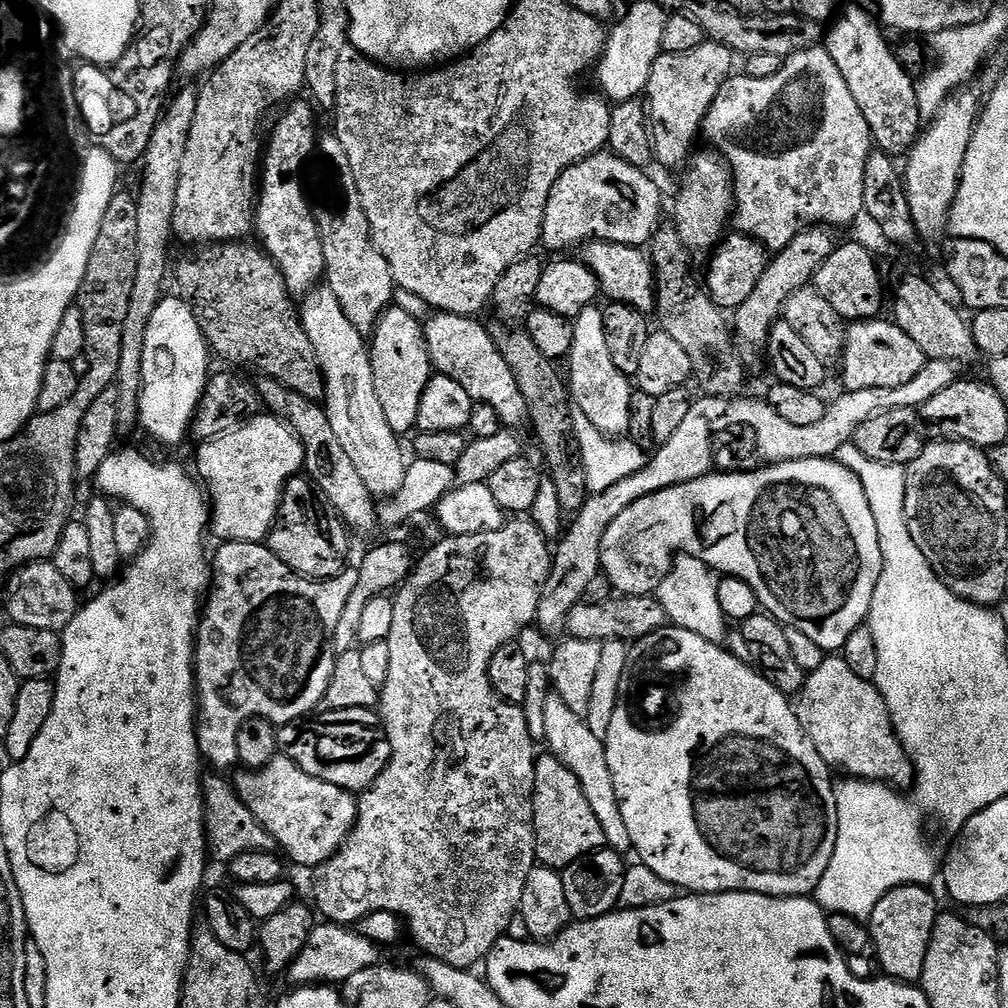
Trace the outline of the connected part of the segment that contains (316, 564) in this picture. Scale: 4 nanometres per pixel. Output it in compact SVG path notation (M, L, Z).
M307 475L290 478L284 488L280 513L268 535L266 546L286 566L309 578L321 582L331 581L344 568L344 555L348 552L346 525L333 508L322 490Z

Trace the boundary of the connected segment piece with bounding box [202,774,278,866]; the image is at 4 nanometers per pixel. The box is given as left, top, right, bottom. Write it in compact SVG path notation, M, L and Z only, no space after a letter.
M220 774L205 775L202 780L204 790L204 831L208 833L208 854L213 861L216 860L224 866L231 865L238 854L251 852L276 852L278 845L276 839L268 833L266 826L254 818L250 806L242 802L231 783L224 781Z

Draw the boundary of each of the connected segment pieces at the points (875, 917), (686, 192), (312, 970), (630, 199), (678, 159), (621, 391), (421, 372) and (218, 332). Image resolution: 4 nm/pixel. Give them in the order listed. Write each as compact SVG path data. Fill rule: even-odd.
M907 884L890 890L874 906L866 923L870 933L870 944L876 948L876 960L885 977L899 980L901 984L915 985L924 979L926 950L932 941L932 931L936 925L938 909L936 900L923 884Z
M712 150L707 151L700 153L697 151L691 157L690 163L683 169L684 181L681 182L680 193L676 196L676 232L680 235L681 242L685 244L681 245L692 254L711 253L724 239L726 235L724 227L730 224L730 217L734 212L732 170L723 155Z
M317 923L315 930L308 935L308 945L298 954L298 958L288 968L286 979L292 986L310 984L327 984L343 986L347 980L354 978L358 970L374 968L381 963L381 949L359 931L343 928L340 924Z
M610 150L595 152L593 156L587 156L585 160L579 160L567 168L558 182L554 182L544 207L544 225L540 231L543 247L575 249L590 240L618 242L635 248L647 245L647 240L655 234L660 224L660 188L648 174L630 166L630 162L618 158Z
M705 39L702 46L694 46L694 50L686 50L686 54L664 52L654 62L650 70L650 82L646 89L646 107L648 128L652 132L652 154L657 165L660 163L668 168L678 167L679 169L689 159L693 151L692 142L701 133L704 119L714 98L722 90L724 81L733 75L732 60L734 60L734 53L729 48Z
M596 304L587 307L576 317L573 328L574 342L571 354L566 357L566 365L570 370L566 380L573 405L582 410L601 433L610 438L621 437L629 428L630 400L634 388L631 379L622 374L610 358L610 350L606 347L603 309Z
M389 307L377 321L370 336L370 351L374 391L378 393L378 403L386 414L386 422L390 422L390 430L397 434L412 432L418 422L422 394L434 375L428 343L424 337L424 324L403 310Z
M233 242L230 244L214 244L211 246L201 247L199 250L192 250L188 257L181 262L180 265L175 265L174 276L176 272L176 288L179 295L182 297L185 304L192 309L194 318L198 322L200 332L207 340L209 349L213 353L216 352L224 360L229 360L232 364L241 364L244 368L253 368L261 377L268 377L276 380L282 387L288 388L290 391L296 391L307 400L315 400L317 402L324 399L324 375L320 373L318 366L318 358L314 354L314 346L310 346L310 338L306 334L304 324L300 321L300 313L297 305L292 305L293 297L290 295L287 286L285 286L284 275L280 273L280 268L277 267L275 262L268 257L268 253L263 248L257 246L255 243L248 244L249 242Z

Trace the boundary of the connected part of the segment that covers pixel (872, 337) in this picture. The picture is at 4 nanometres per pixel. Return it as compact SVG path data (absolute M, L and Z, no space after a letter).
M861 319L847 329L838 369L843 387L849 392L902 386L924 368L926 358L922 350L918 350L914 338L891 319L882 319Z

